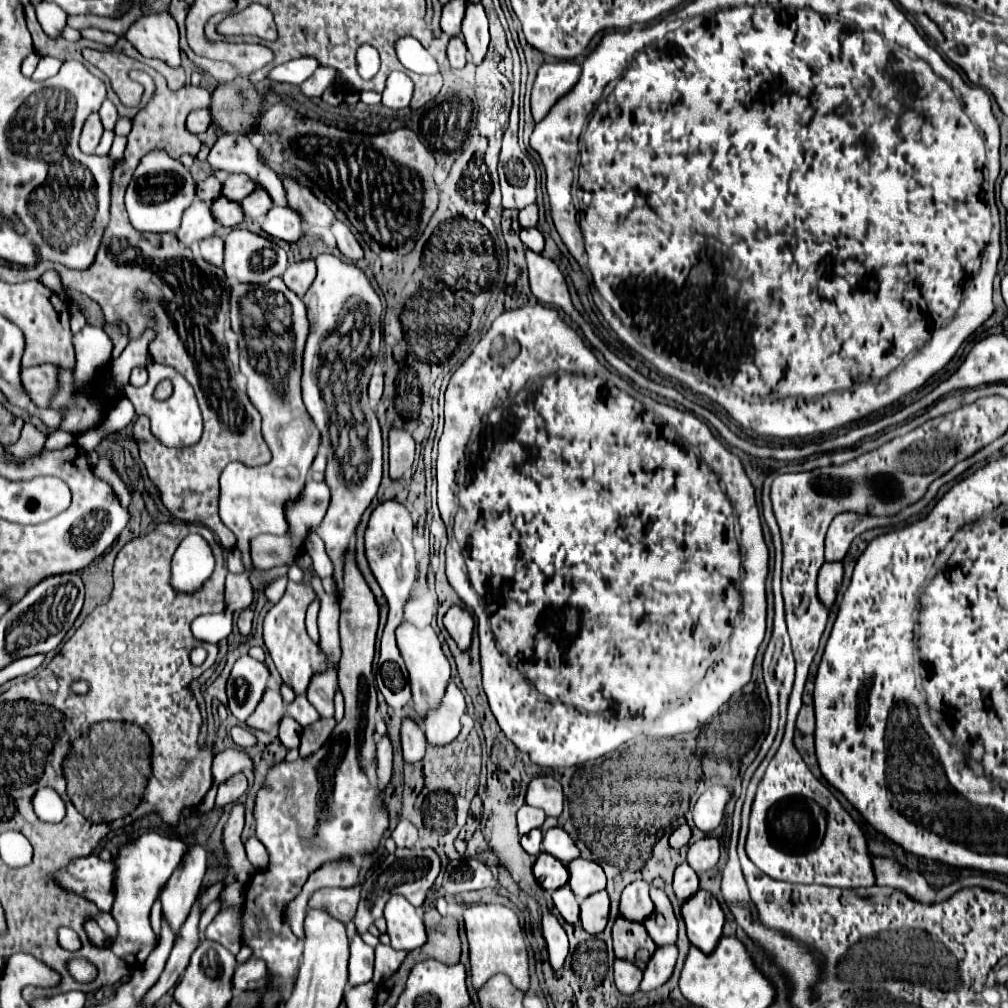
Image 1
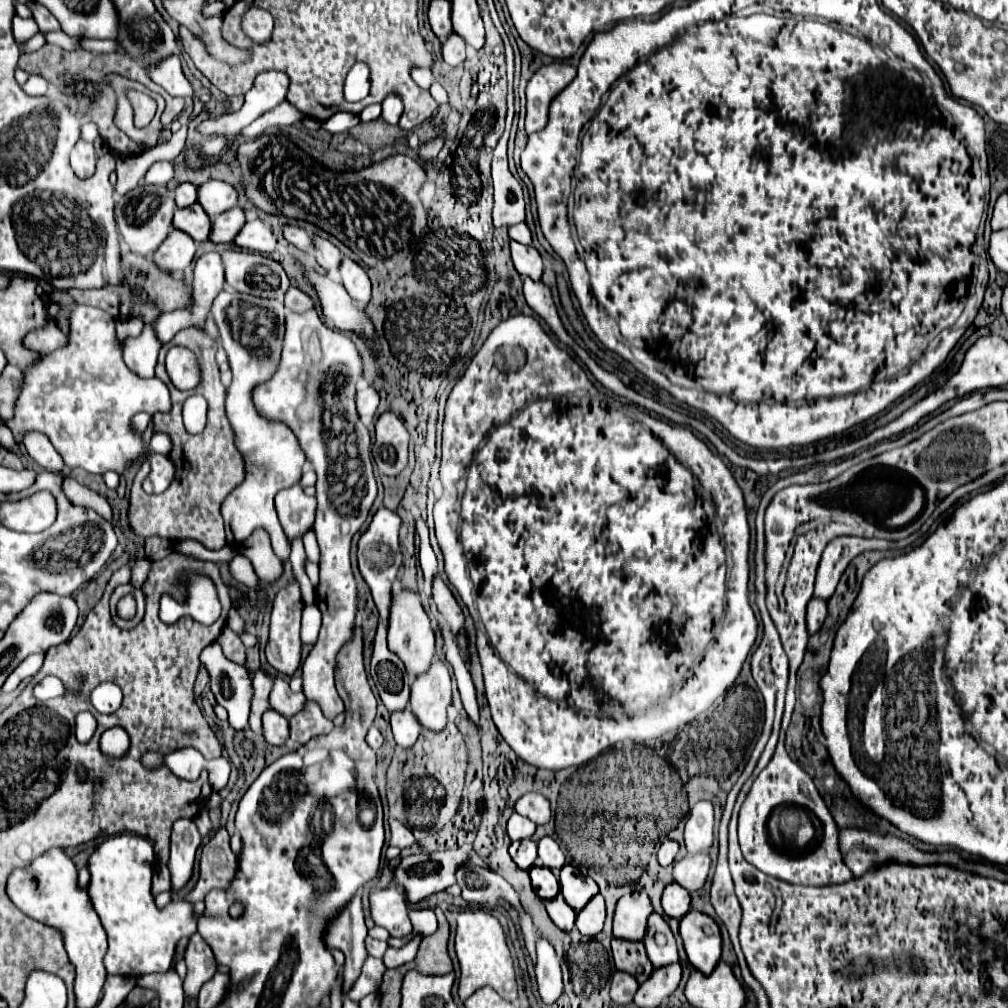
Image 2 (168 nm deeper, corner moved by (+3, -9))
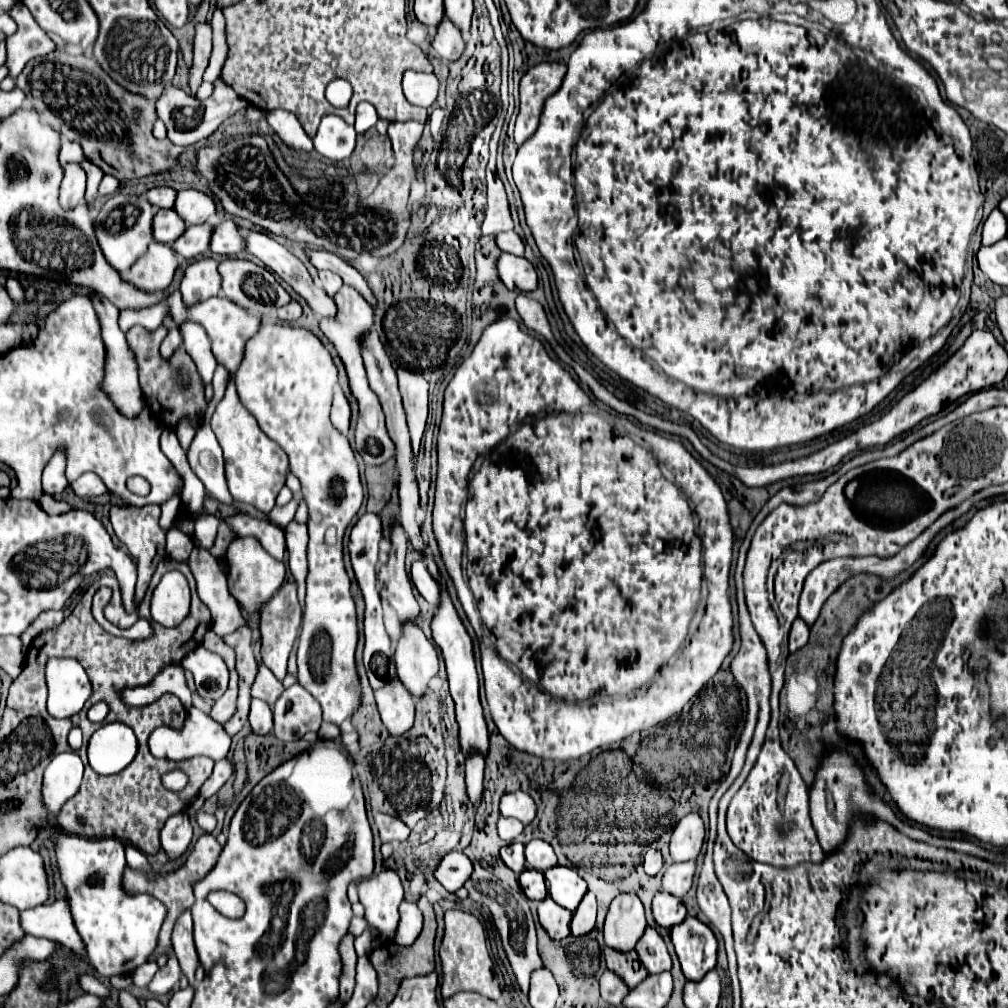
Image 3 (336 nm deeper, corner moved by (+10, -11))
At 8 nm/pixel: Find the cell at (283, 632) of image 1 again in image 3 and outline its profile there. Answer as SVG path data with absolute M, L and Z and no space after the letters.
M284 582L282 588L272 596L272 600L262 608L260 612L260 634L262 634L262 662L274 672L278 680L284 680L286 676L286 662L290 656L290 650L294 646L294 640L300 632L302 622L302 608L296 594L298 586L296 582Z

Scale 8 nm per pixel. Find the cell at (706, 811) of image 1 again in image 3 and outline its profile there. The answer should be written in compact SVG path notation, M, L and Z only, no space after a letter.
M698 814L684 816L670 838L670 856L674 862L696 860L704 842L704 824Z

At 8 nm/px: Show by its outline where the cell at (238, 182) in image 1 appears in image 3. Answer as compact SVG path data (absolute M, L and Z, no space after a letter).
M180 190L174 202L174 210L178 216L190 224L204 224L216 214L214 200L198 190Z

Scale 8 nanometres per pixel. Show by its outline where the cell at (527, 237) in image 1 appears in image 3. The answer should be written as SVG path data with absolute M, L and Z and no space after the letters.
M504 252L498 258L498 276L508 290L532 292L538 286L536 270L524 256L510 256Z

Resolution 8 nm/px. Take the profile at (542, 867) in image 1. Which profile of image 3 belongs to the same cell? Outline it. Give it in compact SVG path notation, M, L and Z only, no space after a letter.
M524 870L520 874L520 888L530 900L542 900L546 896L546 886L544 886L544 874L534 872L534 870Z

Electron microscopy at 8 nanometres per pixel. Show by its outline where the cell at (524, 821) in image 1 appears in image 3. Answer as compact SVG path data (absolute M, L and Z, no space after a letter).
M500 818L498 820L498 834L504 840L514 840L518 834L522 834L524 826L514 818Z

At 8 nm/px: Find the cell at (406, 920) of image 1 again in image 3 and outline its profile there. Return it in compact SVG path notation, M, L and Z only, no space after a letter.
M384 868L380 870L380 874L372 874L370 878L364 878L358 882L358 898L366 910L366 920L372 928L376 928L380 932L380 940L390 940L394 938L394 932L398 928L398 906L404 900L404 892L402 892L402 882L398 878L398 874L392 868Z

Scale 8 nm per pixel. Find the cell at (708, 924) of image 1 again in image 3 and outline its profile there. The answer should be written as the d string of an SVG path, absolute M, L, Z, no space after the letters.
M688 916L670 930L670 936L686 980L698 982L704 974L714 970L718 940L706 924Z

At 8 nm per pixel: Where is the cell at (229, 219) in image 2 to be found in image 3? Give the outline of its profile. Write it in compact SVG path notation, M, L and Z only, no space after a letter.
M210 224L188 226L186 232L184 232L178 240L174 240L174 242L170 244L170 248L172 248L178 256L182 256L182 258L186 258L186 260L196 258L196 256L200 256L202 252L208 250L210 232L212 232L212 226L210 226Z

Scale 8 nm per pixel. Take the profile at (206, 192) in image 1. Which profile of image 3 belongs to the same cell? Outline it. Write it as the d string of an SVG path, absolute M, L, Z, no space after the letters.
M168 186L152 188L152 190L146 192L148 202L150 202L152 206L156 206L156 208L172 208L174 196L176 196L176 190L174 190L174 188L168 188Z

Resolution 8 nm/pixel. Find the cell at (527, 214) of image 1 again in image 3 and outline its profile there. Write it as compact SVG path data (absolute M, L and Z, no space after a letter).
M502 232L496 236L496 244L502 252L510 252L514 256L524 256L524 242L516 232Z

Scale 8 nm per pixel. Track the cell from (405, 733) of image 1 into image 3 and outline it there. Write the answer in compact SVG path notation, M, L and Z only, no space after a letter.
M398 678L386 680L382 688L374 690L374 696L382 722L392 736L402 736L412 728L416 700Z

